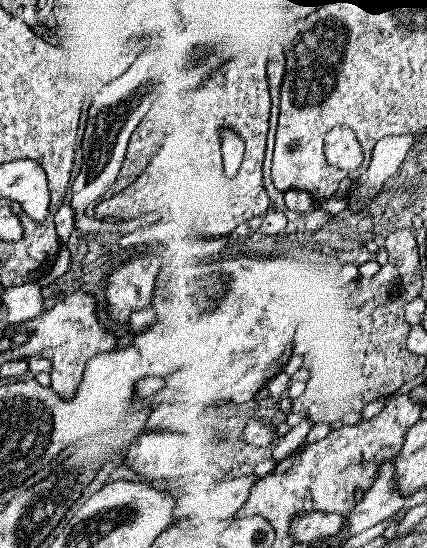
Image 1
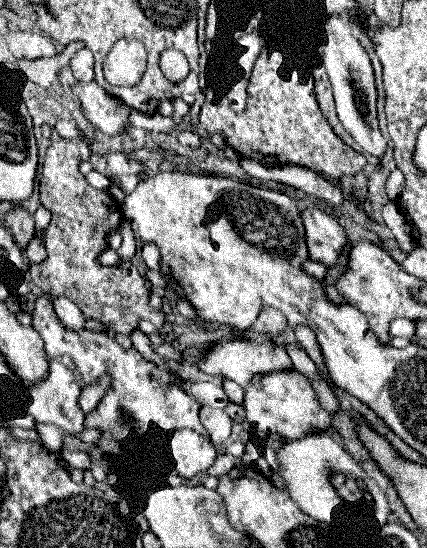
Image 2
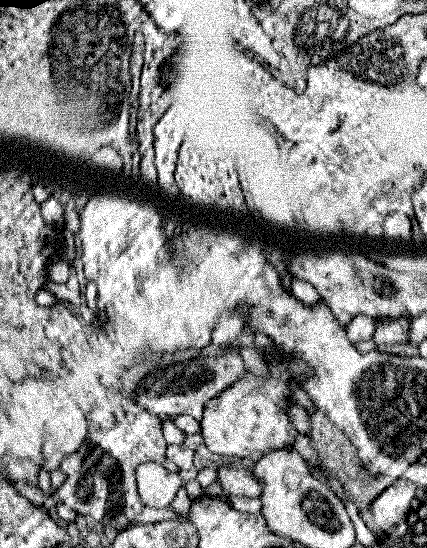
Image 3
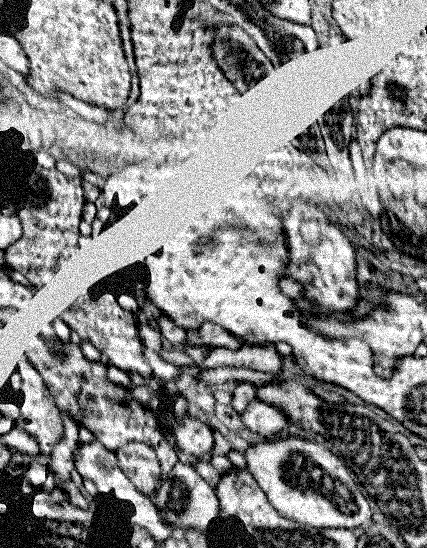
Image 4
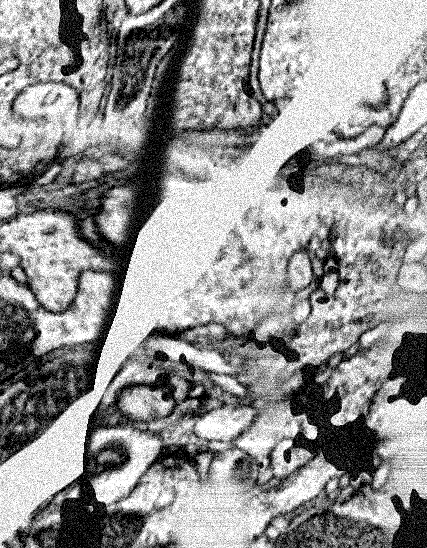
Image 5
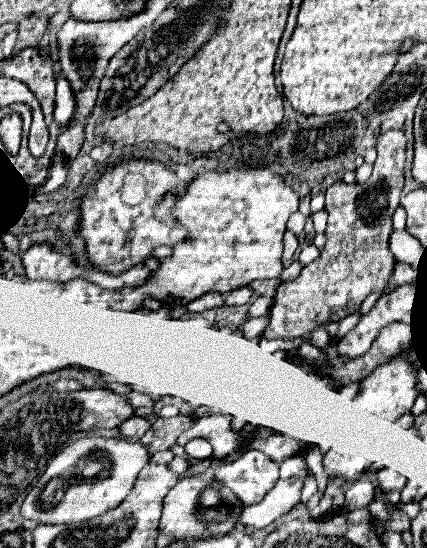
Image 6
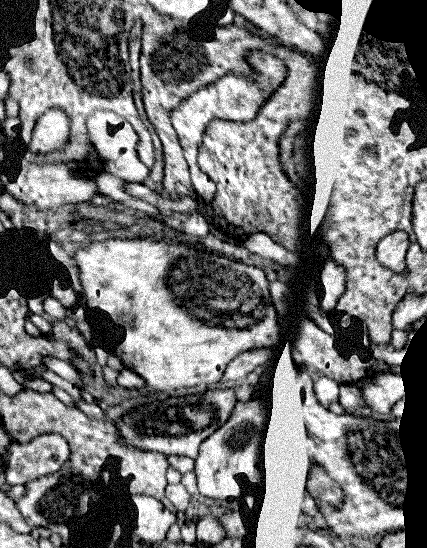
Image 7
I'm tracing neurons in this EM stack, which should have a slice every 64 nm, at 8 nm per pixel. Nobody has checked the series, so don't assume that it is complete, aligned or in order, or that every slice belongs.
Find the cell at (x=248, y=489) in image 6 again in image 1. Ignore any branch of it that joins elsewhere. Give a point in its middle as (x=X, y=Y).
(x=306, y=525)

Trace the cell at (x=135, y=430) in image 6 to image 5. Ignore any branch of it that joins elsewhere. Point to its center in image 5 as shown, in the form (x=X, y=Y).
(x=144, y=404)

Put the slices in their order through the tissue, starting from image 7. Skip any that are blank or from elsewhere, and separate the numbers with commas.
7, 3, 2, 1, 5, 4, 6

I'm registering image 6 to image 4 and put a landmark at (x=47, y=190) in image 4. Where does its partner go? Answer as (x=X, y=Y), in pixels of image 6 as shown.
(x=359, y=202)

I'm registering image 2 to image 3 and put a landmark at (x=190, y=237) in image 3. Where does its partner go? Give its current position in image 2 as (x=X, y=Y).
(x=247, y=220)

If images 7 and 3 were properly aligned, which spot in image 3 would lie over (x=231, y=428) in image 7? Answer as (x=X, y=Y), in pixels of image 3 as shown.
(x=236, y=386)

